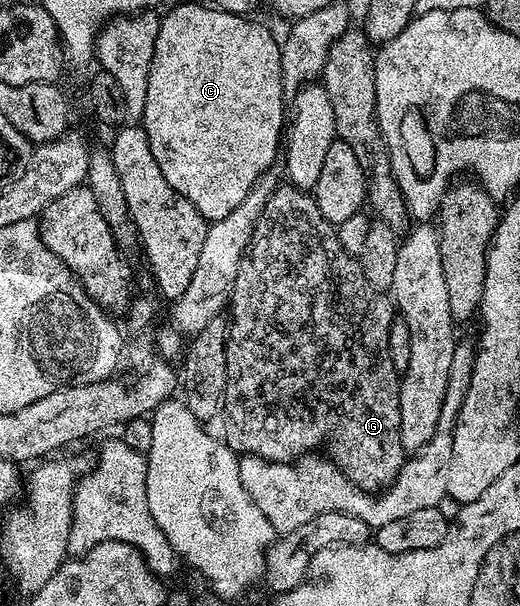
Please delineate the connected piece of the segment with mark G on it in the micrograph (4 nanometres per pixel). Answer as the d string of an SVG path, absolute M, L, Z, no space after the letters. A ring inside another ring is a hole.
M285 184L285 189L278 190L267 200L258 227L266 235L265 248L262 254L251 252L243 262L230 302L232 317L228 321L228 343L226 347L226 387L224 388L224 403L222 406L222 422L224 421L223 440L237 455L261 457L264 461L295 461L309 456L319 445L332 441L330 459L354 482L363 493L373 495L385 490L400 473L400 468L406 460L406 451L400 438L400 382L401 374L396 372L394 363L390 363L390 327L394 320L394 305L388 301L381 290L370 287L366 275L360 269L359 260L353 254L347 253L338 235L337 226L331 225L318 211L318 203L311 192Z

